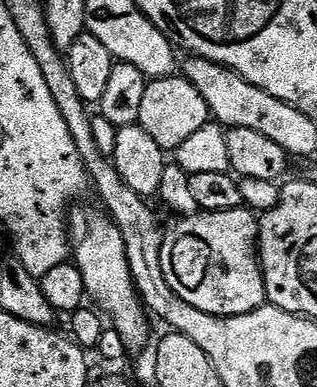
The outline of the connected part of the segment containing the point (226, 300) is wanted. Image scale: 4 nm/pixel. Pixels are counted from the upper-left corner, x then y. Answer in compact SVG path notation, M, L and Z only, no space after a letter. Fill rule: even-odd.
M244 206L230 211L206 211L195 215L186 215L172 220L174 223L164 228L161 236L161 268L167 285L187 305L212 315L242 315L251 313L266 302L265 279L261 275L261 264L257 246L259 219L254 212Z

